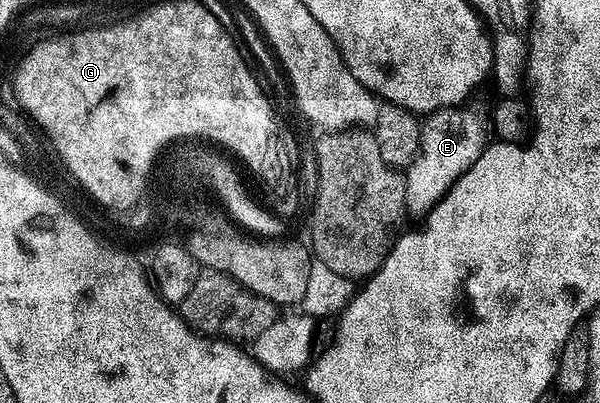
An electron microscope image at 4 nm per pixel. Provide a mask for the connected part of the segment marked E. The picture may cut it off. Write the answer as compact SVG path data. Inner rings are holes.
M450 107L448 109L438 109L435 113L426 114L422 118L420 131L419 152L412 159L411 164L406 166L405 180L407 182L407 190L405 191L405 199L407 200L407 212L412 218L426 218L427 214L434 209L436 203L446 195L449 190L457 183L457 179L461 179L463 173L468 173L471 164L478 159L484 149L489 144L487 138L487 129L483 126L483 121L468 107Z

